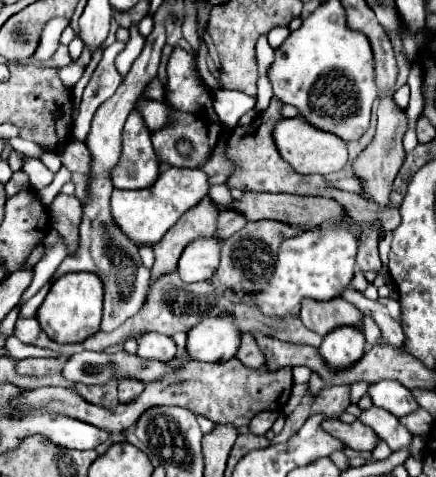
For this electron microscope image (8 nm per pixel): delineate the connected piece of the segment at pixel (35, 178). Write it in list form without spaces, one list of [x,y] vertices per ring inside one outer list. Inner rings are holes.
[[[25,157],[23,159],[23,171],[29,175],[31,187],[47,187],[53,181],[53,173],[35,157]]]

